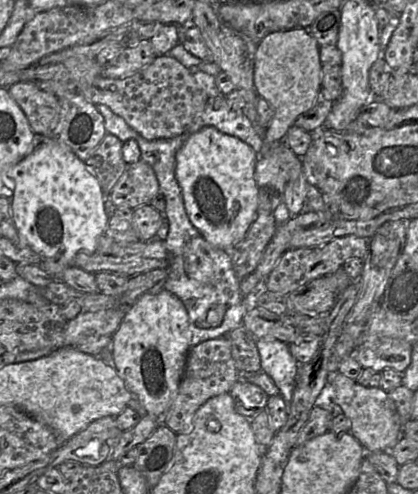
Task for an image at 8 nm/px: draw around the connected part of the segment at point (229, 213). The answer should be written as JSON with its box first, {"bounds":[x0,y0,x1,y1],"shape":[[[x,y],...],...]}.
{"bounds":[175,126,260,251],"shape":[[[213,126],[190,135],[177,151],[175,175],[187,215],[211,245],[231,251],[256,220],[260,191],[255,178],[258,159],[258,153],[248,144]]]}

